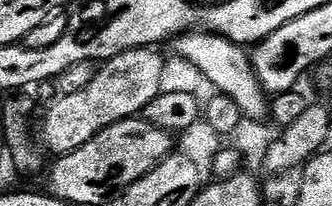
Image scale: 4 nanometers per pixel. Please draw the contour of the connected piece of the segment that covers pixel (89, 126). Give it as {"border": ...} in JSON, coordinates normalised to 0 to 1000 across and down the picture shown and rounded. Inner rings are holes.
{"border":[[[464,228],[404,233],[377,243],[377,262],[352,262],[289,345],[280,398],[268,398],[256,437],[169,481],[169,505],[130,563],[127,714],[145,743],[166,738],[169,762],[193,757],[199,738],[256,709],[256,689],[277,680],[304,631],[416,568],[437,515],[494,442],[491,364],[500,350],[503,311]]]}

